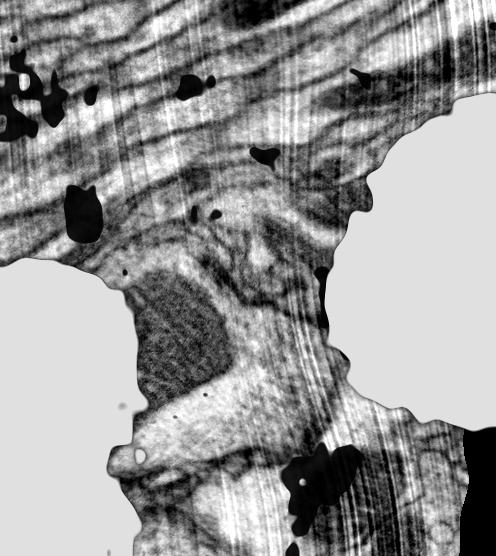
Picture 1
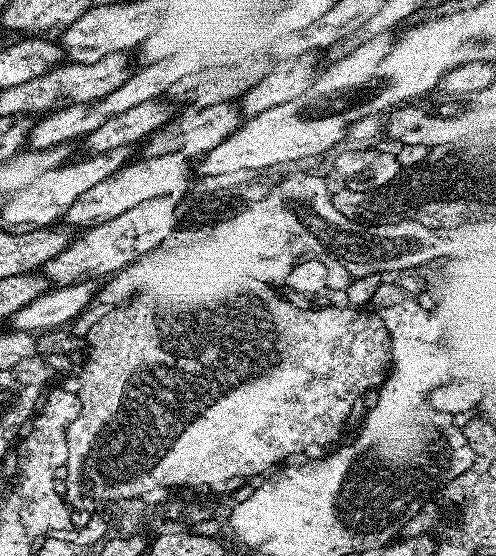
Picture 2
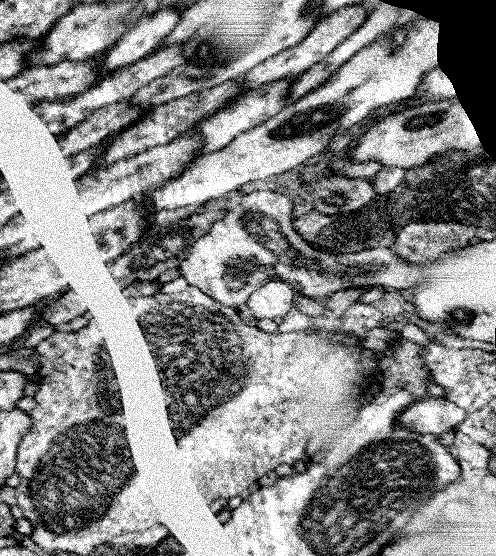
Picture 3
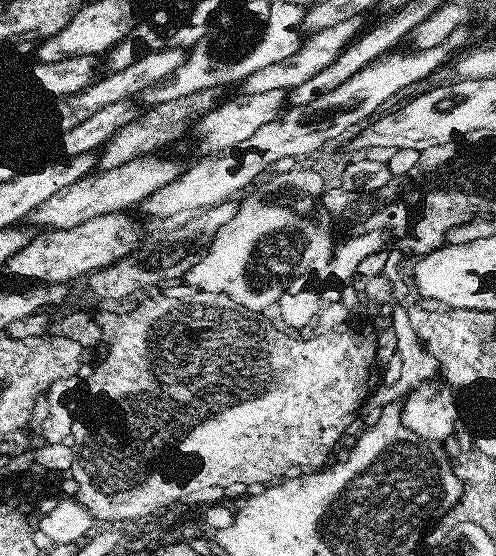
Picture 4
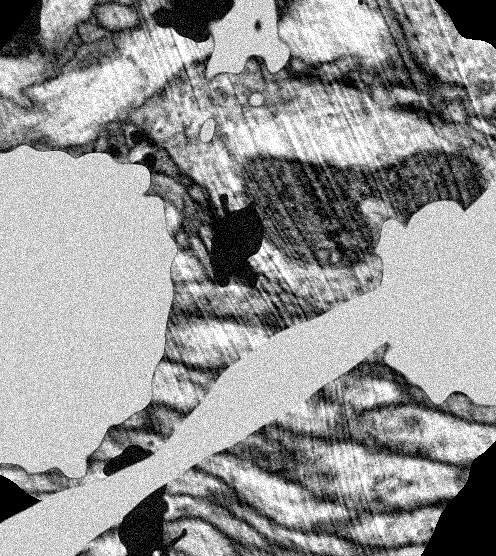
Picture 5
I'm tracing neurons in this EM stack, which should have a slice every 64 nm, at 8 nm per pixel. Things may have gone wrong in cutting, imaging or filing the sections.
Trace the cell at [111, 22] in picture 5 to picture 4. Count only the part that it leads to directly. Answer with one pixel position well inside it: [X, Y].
[434, 410]

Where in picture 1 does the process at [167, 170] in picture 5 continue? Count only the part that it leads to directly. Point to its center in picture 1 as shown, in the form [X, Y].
[293, 302]

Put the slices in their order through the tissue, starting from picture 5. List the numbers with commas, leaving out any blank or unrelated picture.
5, 1, 2, 3, 4

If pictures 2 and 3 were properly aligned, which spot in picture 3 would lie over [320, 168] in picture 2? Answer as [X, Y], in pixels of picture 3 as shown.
[289, 188]

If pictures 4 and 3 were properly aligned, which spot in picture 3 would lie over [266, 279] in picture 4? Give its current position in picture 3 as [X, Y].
[230, 284]

